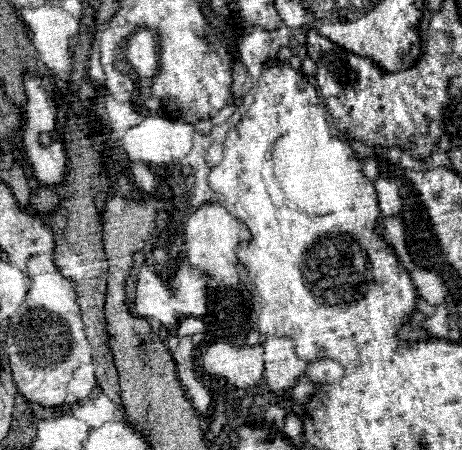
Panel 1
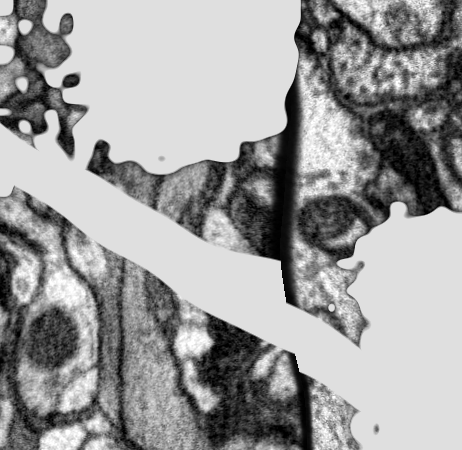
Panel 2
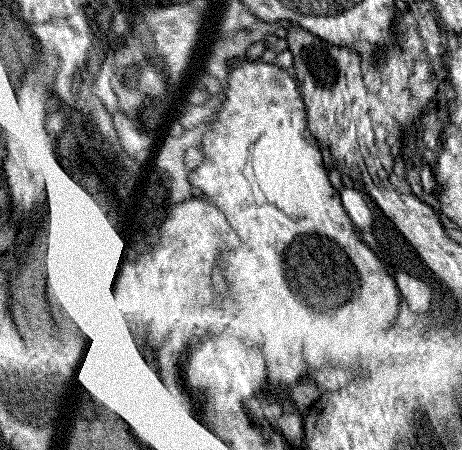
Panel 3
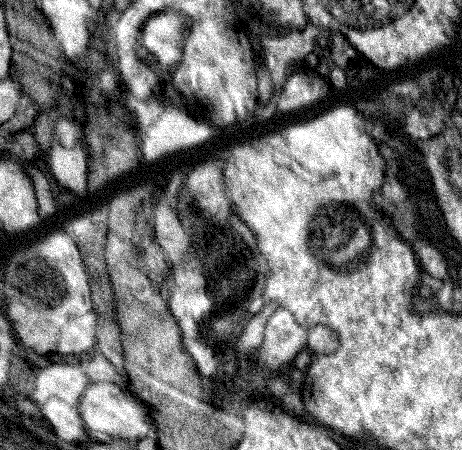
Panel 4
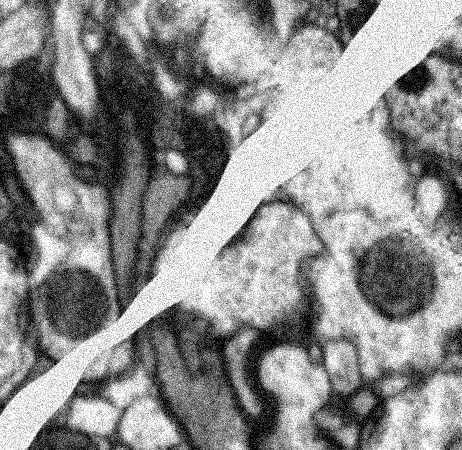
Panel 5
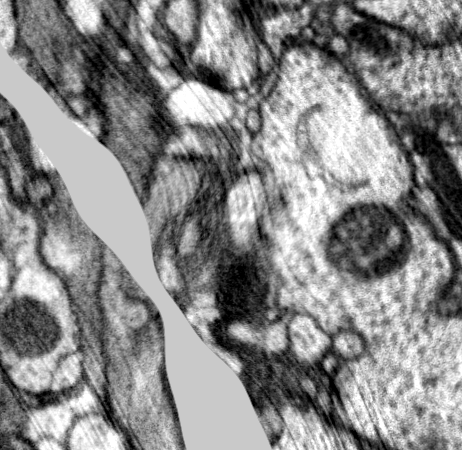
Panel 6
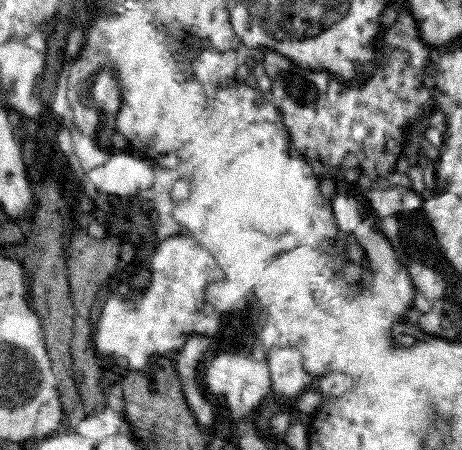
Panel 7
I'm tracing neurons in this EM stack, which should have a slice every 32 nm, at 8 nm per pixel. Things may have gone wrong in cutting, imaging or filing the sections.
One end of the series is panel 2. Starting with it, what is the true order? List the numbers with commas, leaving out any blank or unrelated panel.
2, 4, 6, 1, 7, 3, 5

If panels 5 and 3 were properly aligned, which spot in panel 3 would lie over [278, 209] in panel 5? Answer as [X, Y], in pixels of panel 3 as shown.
[191, 205]

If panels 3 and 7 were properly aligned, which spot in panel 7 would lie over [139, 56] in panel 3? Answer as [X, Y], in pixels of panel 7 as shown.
[94, 69]

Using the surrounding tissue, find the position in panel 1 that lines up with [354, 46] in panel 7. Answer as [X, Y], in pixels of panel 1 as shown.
[397, 29]

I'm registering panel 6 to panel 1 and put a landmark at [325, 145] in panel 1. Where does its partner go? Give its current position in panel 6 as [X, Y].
[359, 118]

